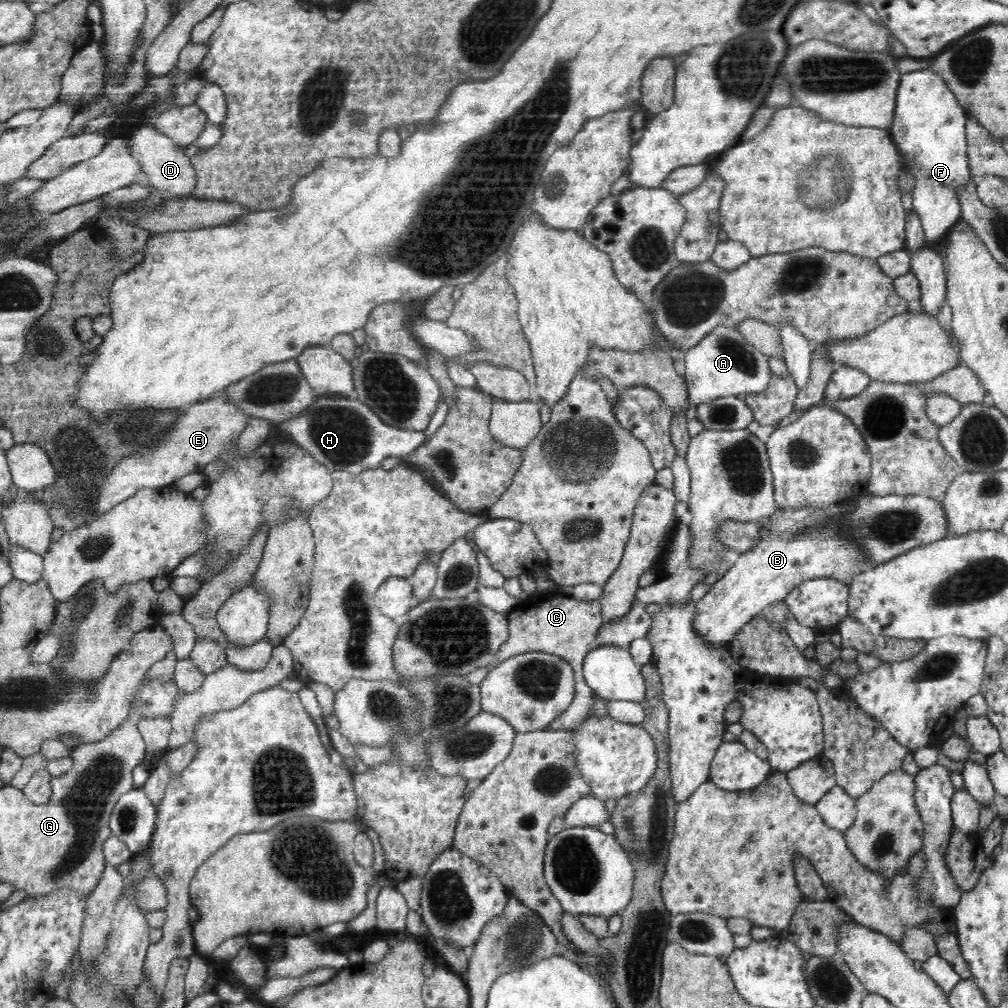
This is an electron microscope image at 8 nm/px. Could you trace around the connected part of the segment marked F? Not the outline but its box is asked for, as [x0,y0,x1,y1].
[891,69,971,244]

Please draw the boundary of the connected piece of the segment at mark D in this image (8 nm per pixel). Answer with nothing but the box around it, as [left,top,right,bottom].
[128,123,196,198]

